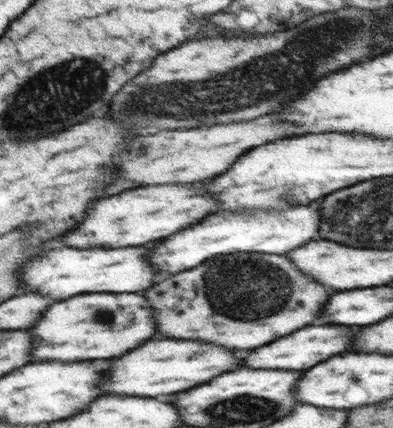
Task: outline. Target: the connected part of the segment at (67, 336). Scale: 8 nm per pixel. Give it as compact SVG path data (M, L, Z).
M82 294L80 298L68 298L68 302L58 301L48 305L34 326L30 326L35 344L31 354L36 361L62 360L100 360L122 356L144 340L156 336L154 322L152 322L152 308L146 304L144 296L140 294Z

